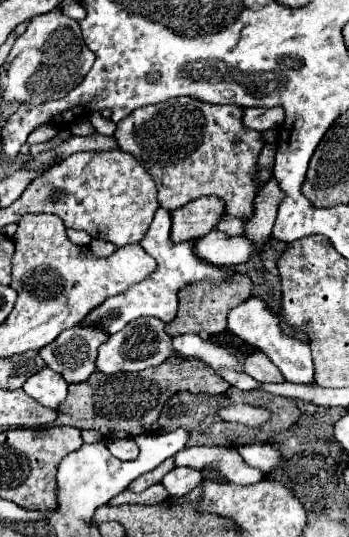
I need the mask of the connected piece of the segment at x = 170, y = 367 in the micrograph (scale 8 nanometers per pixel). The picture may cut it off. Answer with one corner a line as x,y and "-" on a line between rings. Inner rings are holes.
172,354
166,362
154,368
146,368
142,372
118,372
112,376
94,372
88,380
80,384
68,386
66,402
62,402
62,410
58,410
58,418
54,424
58,426
74,426
80,430
96,430
106,440
116,438
134,438
138,434
148,434
152,424
158,420
164,402
176,392
192,392
192,394
224,394
230,388
226,380
208,370
200,360
182,358

